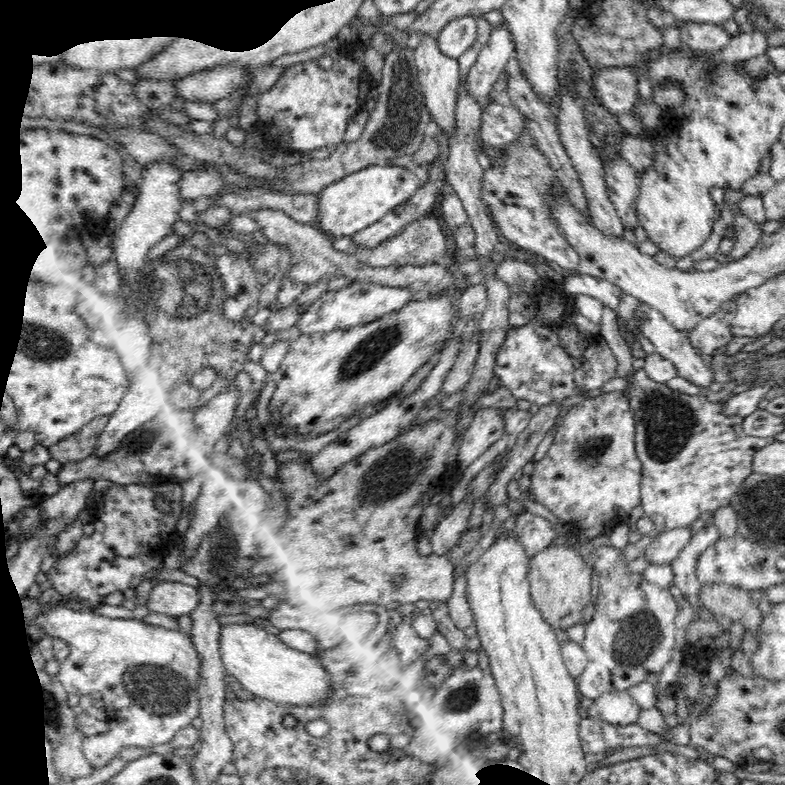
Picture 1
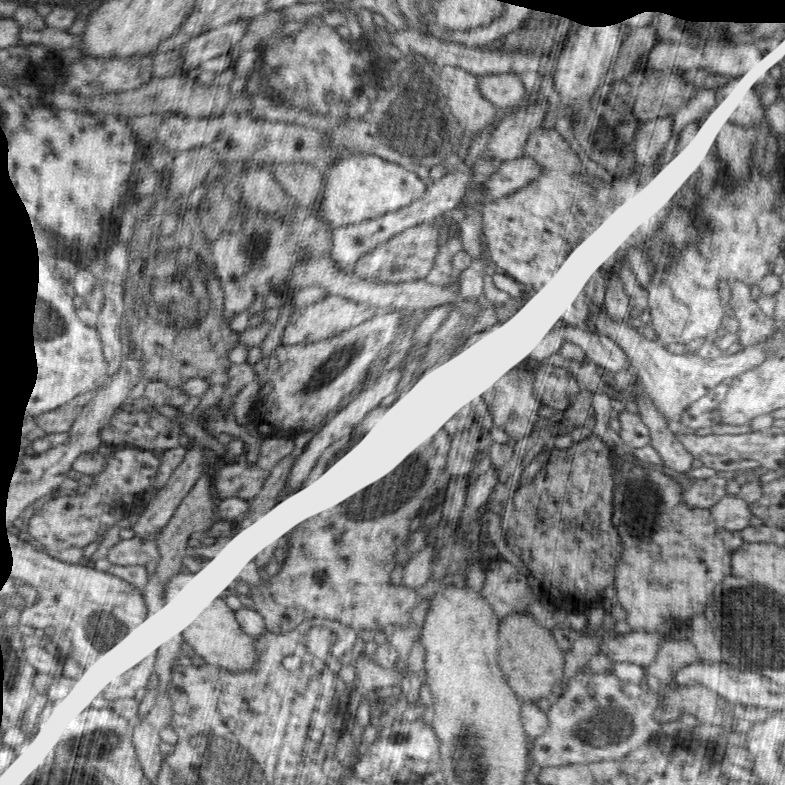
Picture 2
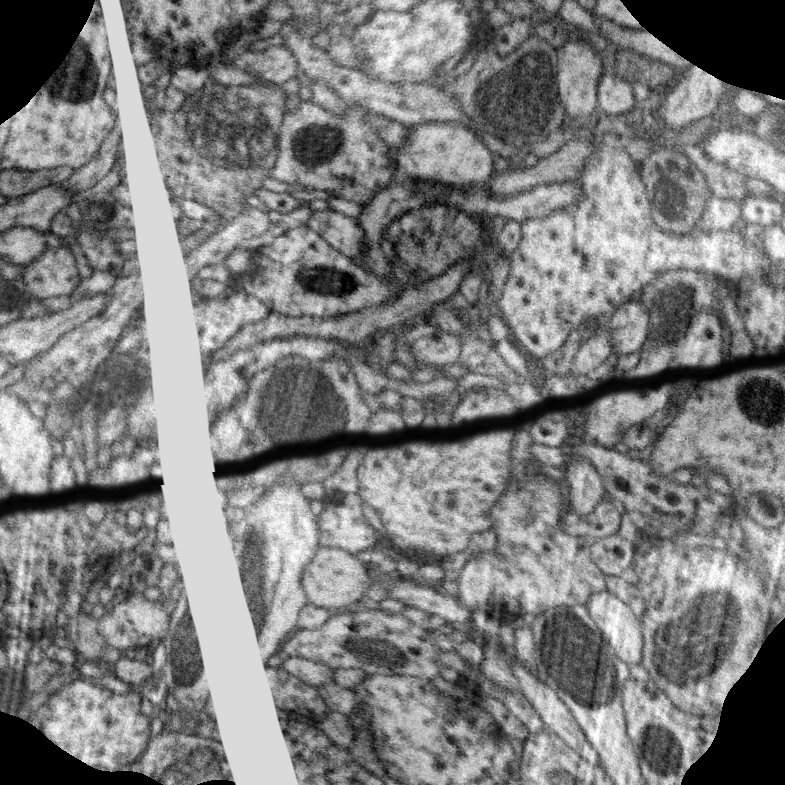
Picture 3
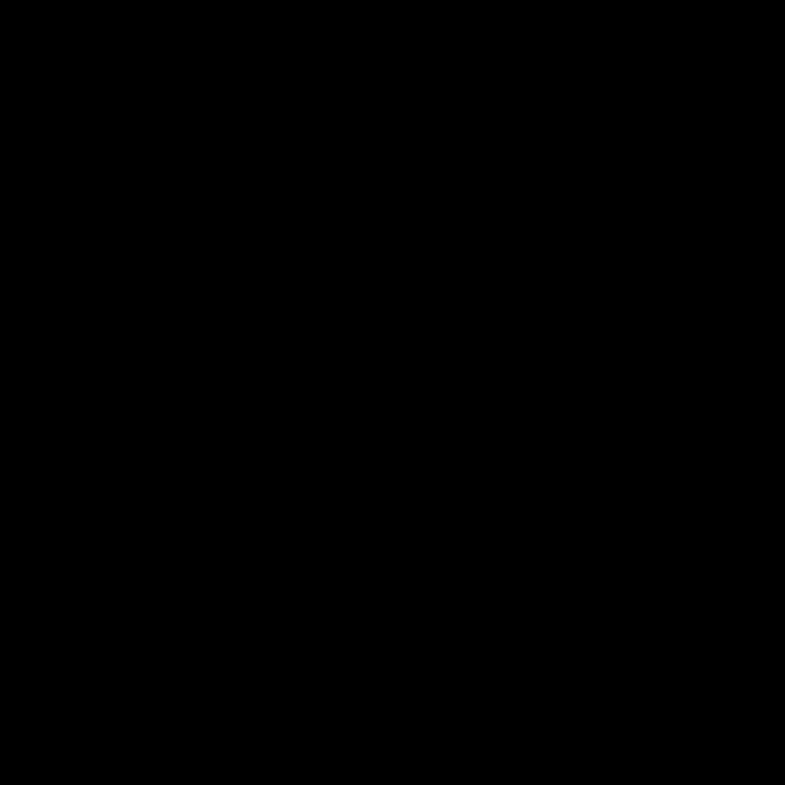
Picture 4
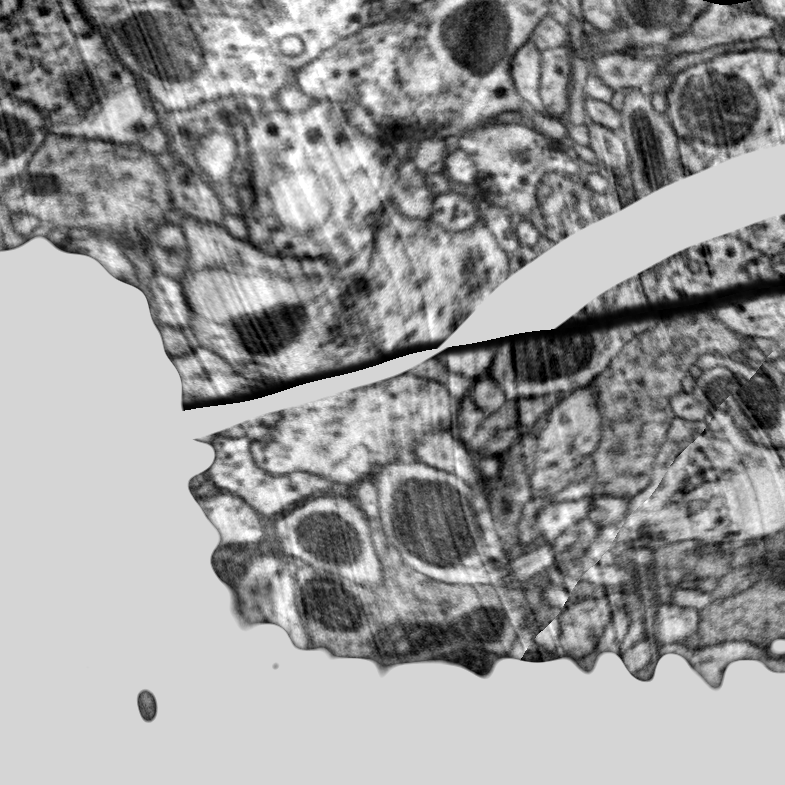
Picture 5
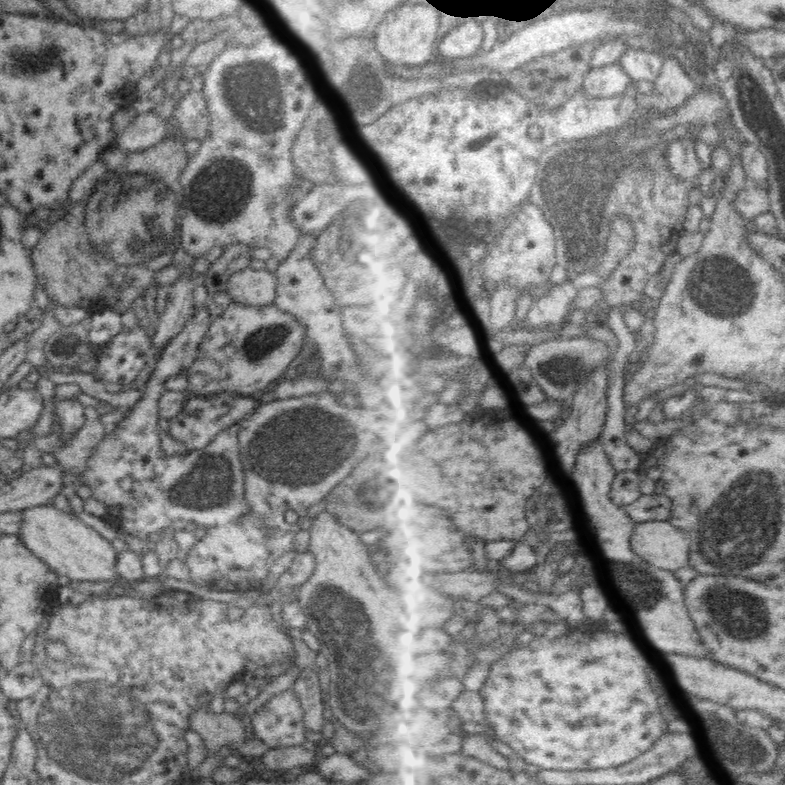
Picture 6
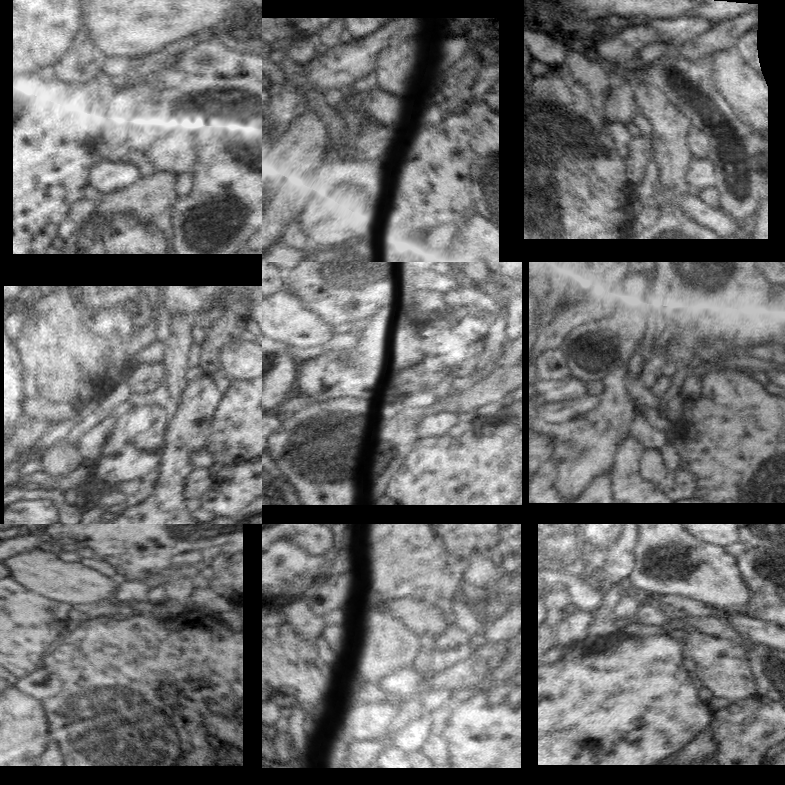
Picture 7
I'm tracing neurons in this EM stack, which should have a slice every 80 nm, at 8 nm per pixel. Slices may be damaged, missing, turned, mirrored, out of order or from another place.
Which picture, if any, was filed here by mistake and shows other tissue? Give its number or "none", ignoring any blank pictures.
5

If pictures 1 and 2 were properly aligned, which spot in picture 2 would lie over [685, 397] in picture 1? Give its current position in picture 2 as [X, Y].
[660, 472]

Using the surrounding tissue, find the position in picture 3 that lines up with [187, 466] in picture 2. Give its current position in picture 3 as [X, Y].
[107, 294]

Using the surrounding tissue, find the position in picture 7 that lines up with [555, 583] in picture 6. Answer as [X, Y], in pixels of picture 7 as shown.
[553, 606]

